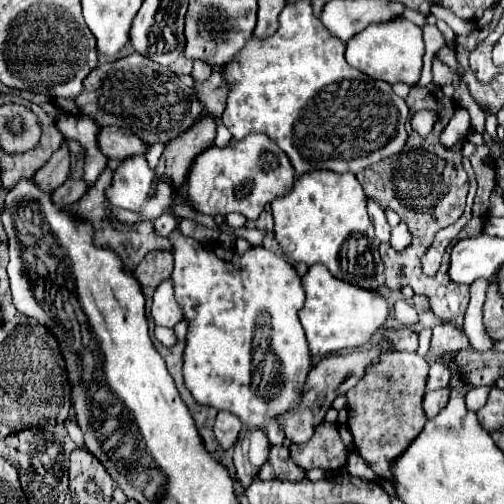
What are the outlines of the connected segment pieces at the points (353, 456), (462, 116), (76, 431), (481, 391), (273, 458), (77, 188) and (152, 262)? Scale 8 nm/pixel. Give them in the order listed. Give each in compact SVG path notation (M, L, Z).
M353 450L351 454L349 454L349 462L347 462L347 472L351 472L353 476L361 476L361 478L365 478L365 480L379 480L379 476L367 466L367 462Z
M459 108L455 110L449 126L443 130L441 134L441 142L445 148L451 148L455 142L463 140L467 136L467 130L471 128L471 118L469 118L469 112L465 108Z
M67 418L67 420L65 420L63 424L69 434L69 437L77 444L78 447L83 447L84 446L83 433L80 430L80 428L76 425L76 423L71 422L71 419Z
M478 386L470 388L465 402L468 410L477 412L481 407L486 404L491 386Z
M273 446L265 466L259 468L259 474L257 474L257 478L261 480L279 478L279 480L293 480L293 482L303 480L303 476L305 476L305 470L293 464L289 450L285 446Z
M67 178L61 186L57 186L51 194L51 200L57 204L57 206L67 206L67 204L73 204L77 202L87 190L87 184L83 180L73 180L73 178Z
M151 252L143 258L143 262L133 270L133 276L139 280L141 290L145 294L145 310L147 310L147 318L149 318L149 308L151 308L151 298L155 288L159 286L161 280L167 278L167 274L171 274L173 270L173 258L169 252Z

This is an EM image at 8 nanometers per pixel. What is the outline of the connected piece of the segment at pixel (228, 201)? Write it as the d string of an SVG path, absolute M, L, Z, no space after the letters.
M249 134L245 140L231 140L225 148L209 146L201 152L191 166L185 190L203 214L239 212L247 220L255 220L263 212L263 206L287 194L293 182L295 170L287 154L283 154L267 134Z

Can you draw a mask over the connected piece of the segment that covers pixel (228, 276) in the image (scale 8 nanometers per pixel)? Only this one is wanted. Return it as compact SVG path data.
M173 230L169 240L175 256L175 270L171 274L175 298L189 320L183 364L185 386L199 404L227 410L245 426L265 426L269 442L283 444L283 430L277 426L275 418L299 402L305 378L311 370L307 340L297 318L297 312L305 302L301 276L295 272L293 264L261 246L253 246L241 256L239 252L231 250L231 254L225 258L225 248L201 244L183 236L179 230Z

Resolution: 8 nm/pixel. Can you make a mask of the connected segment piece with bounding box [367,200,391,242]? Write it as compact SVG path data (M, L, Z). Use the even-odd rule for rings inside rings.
M373 200L367 202L367 208L369 208L369 216L371 216L371 220L373 220L373 226L375 226L375 236L377 236L381 242L387 242L387 240L389 240L389 230L391 230L391 226L387 224L387 218L385 218L383 208L381 208L377 202L373 202Z

